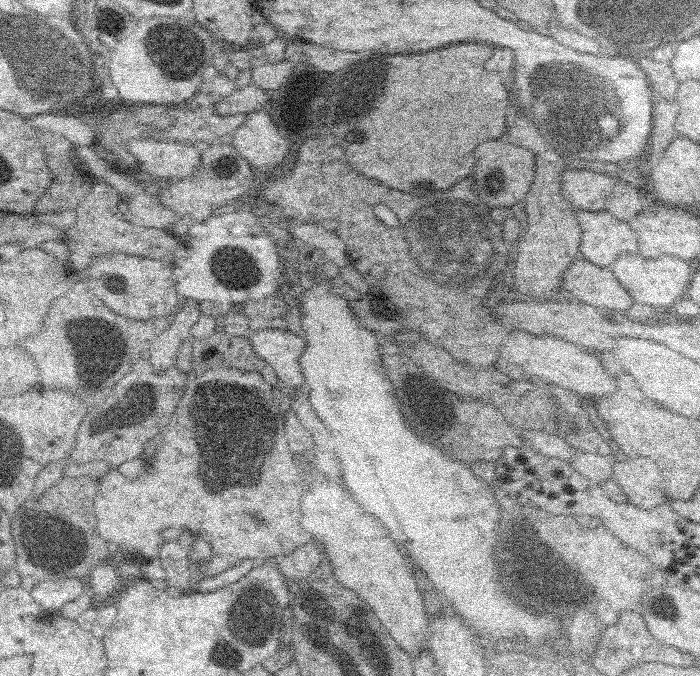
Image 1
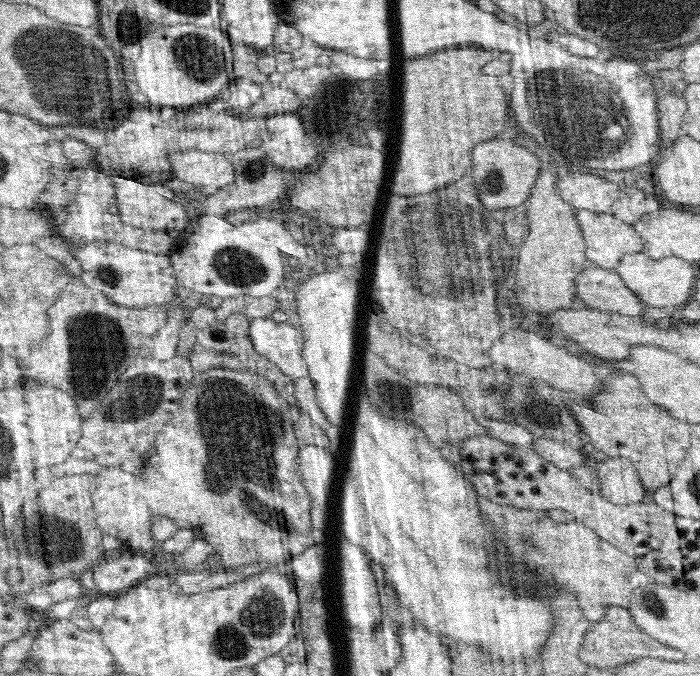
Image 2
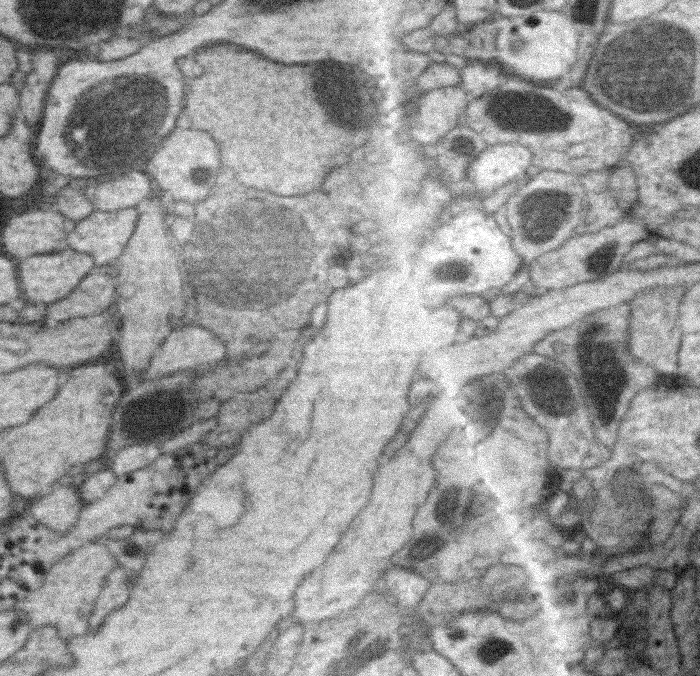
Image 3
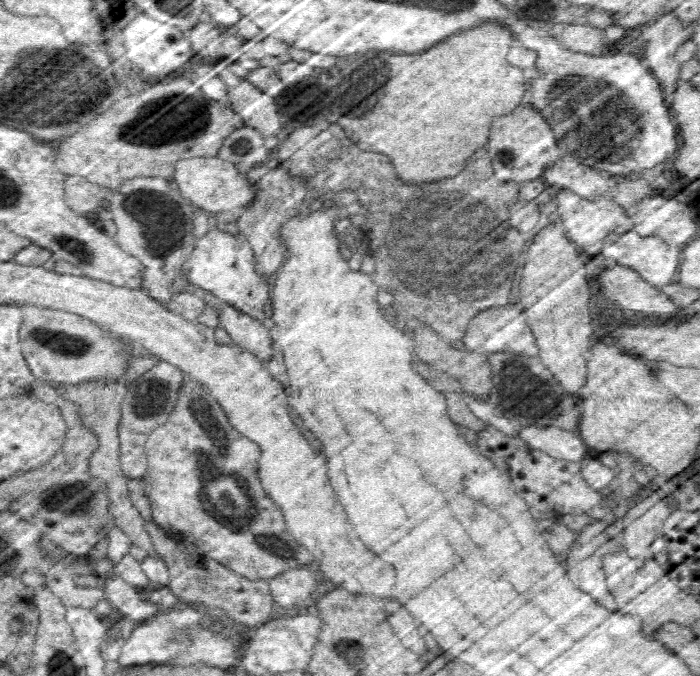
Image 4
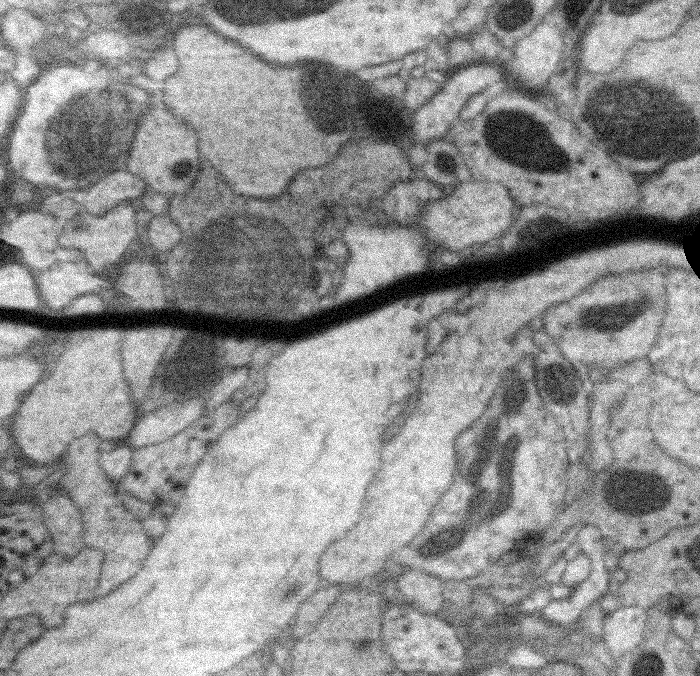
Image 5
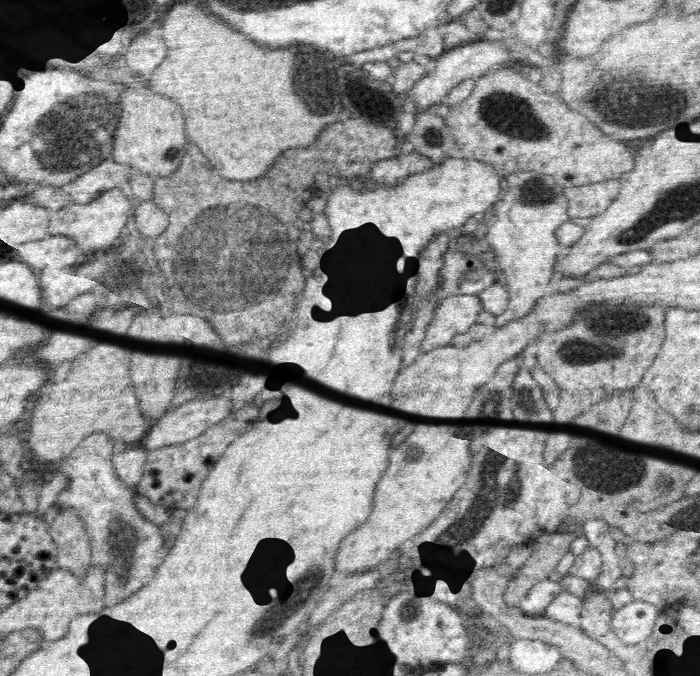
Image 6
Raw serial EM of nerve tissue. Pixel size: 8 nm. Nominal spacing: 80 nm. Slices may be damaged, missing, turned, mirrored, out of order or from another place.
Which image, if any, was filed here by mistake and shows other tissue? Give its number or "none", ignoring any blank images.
none

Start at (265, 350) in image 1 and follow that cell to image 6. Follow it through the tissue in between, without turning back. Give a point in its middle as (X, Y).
(458, 313)

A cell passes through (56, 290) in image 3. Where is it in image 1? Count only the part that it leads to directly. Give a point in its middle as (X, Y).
(659, 282)

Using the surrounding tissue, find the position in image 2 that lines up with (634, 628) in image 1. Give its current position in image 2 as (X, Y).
(612, 622)

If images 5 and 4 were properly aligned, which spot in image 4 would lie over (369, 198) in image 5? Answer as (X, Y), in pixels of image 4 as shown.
(321, 177)

